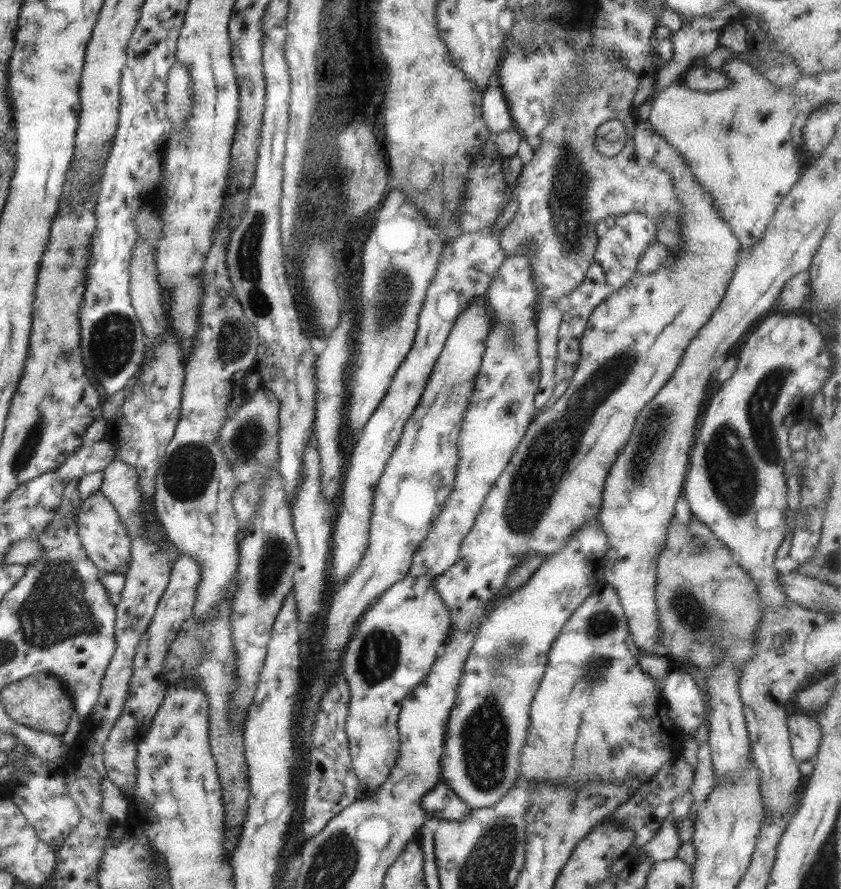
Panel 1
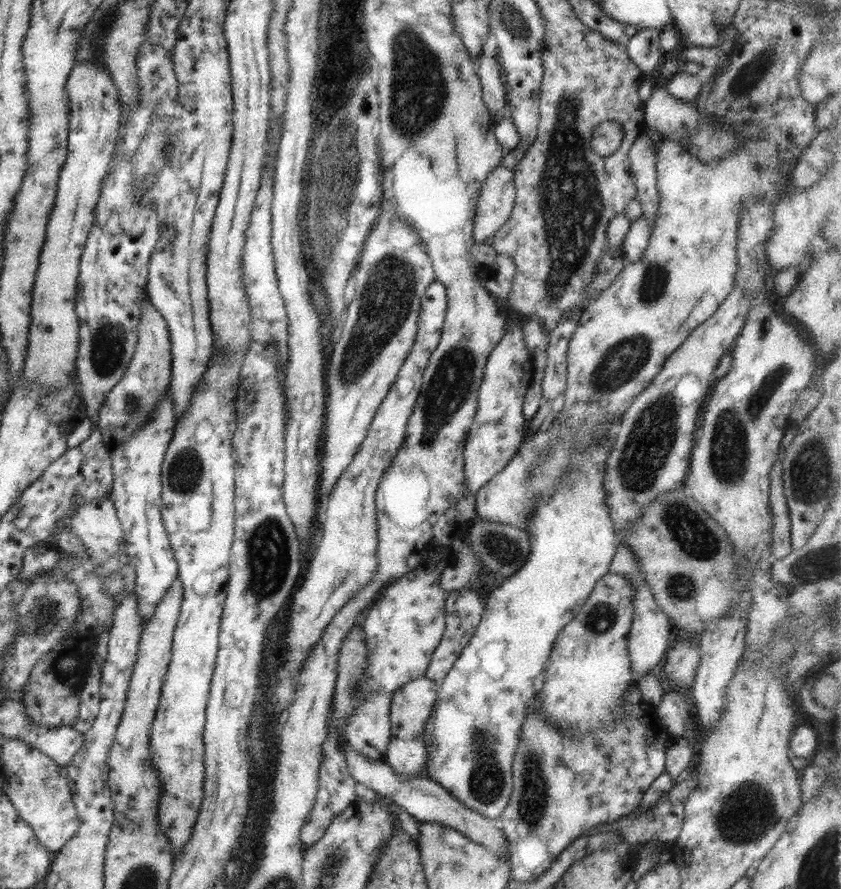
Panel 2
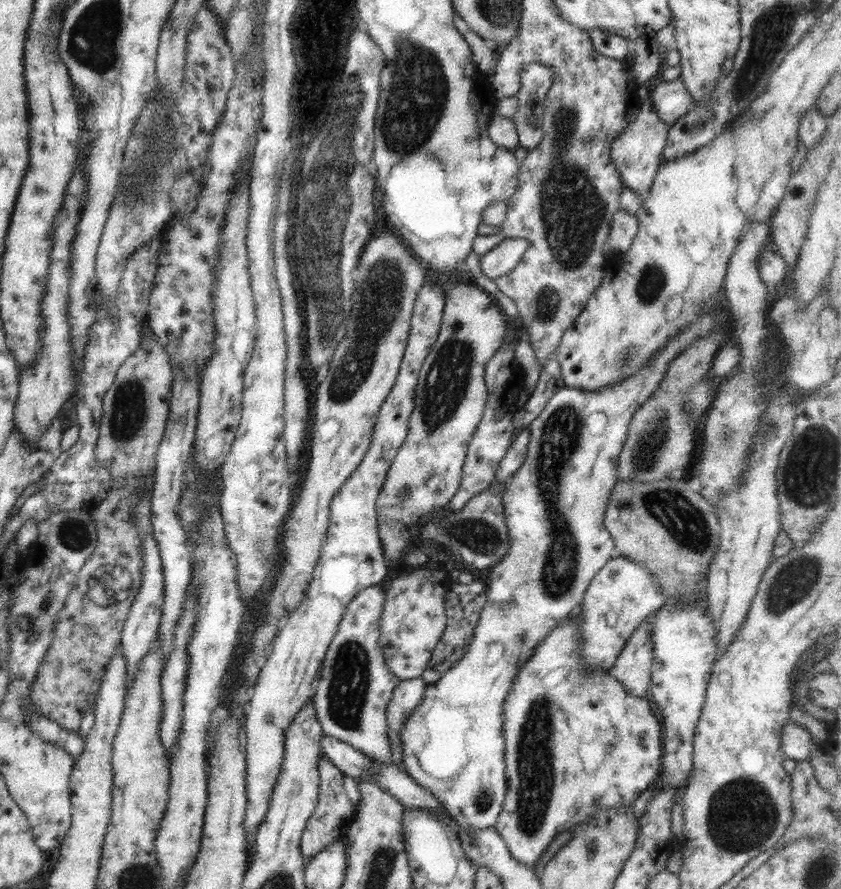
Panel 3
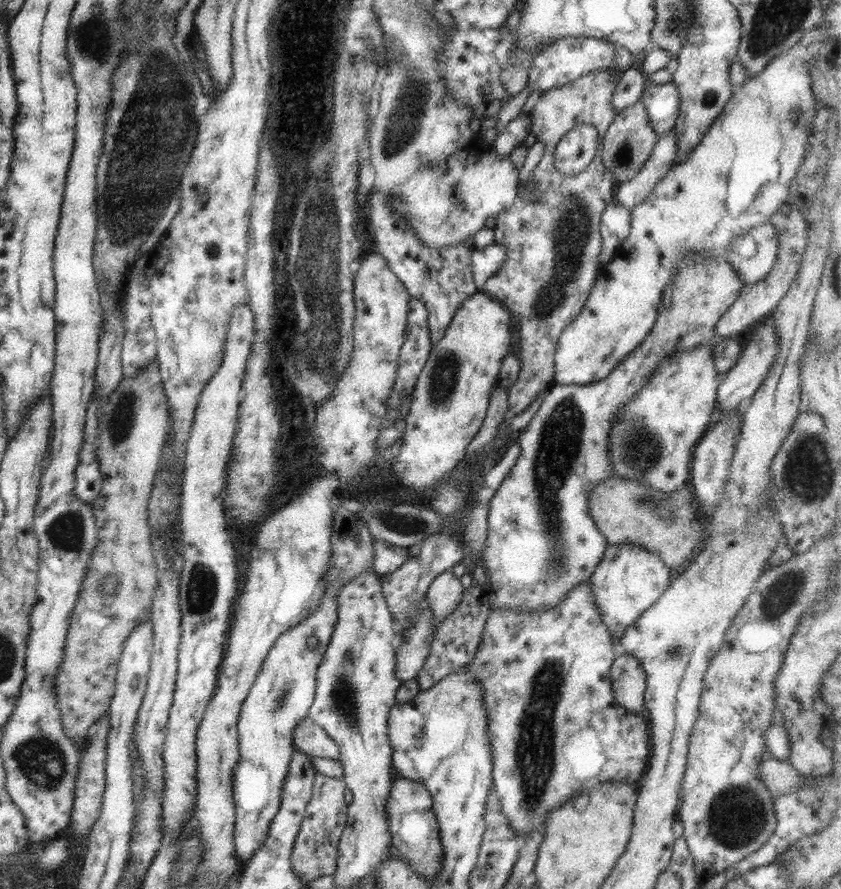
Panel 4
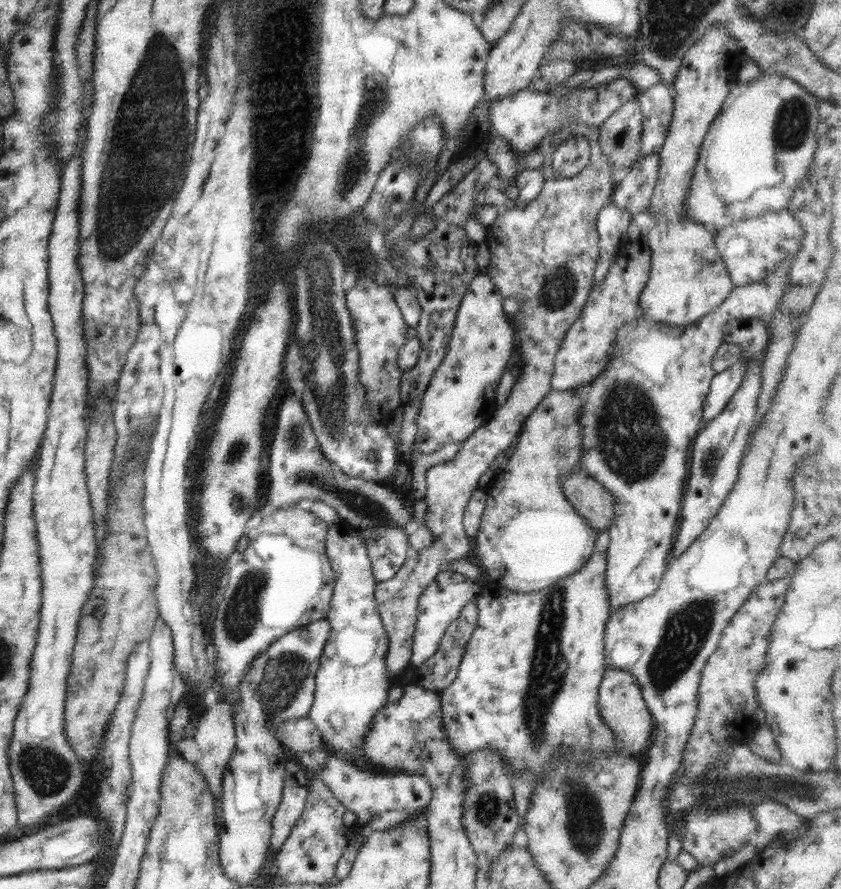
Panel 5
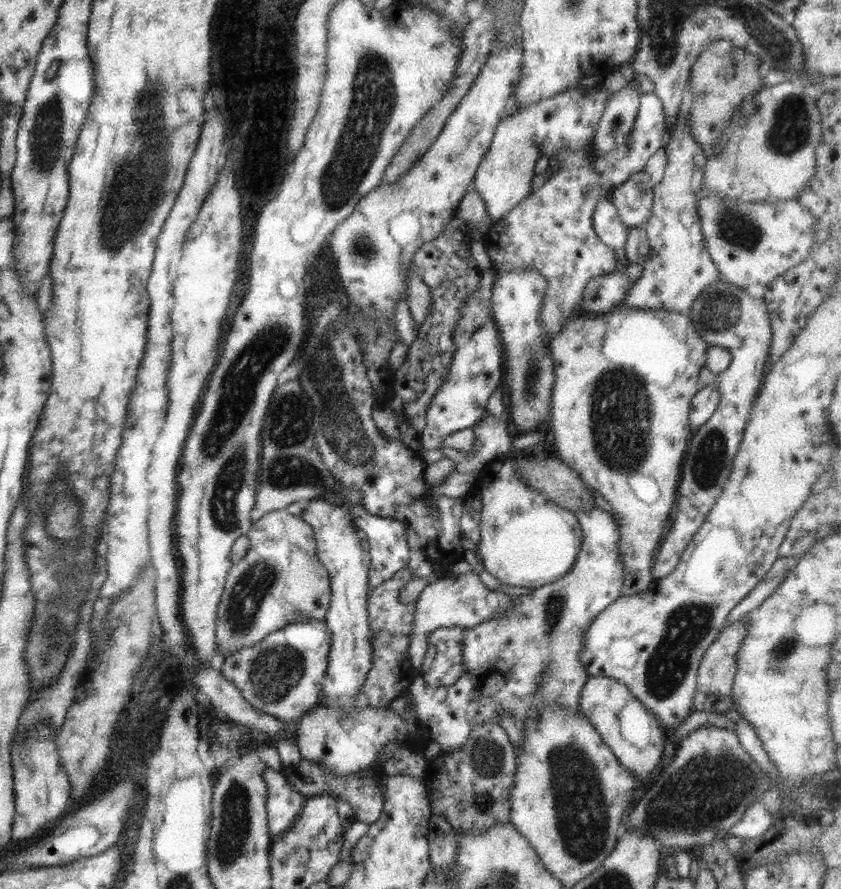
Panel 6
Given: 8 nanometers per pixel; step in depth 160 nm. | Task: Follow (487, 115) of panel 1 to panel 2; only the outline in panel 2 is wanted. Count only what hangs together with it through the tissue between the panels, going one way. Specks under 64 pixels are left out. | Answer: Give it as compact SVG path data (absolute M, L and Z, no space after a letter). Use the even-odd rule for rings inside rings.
M484 53L474 61L474 64L481 82L483 102L496 123L506 116L508 109L507 101L504 99L506 89L502 83L502 70L500 70L496 59L488 57Z

